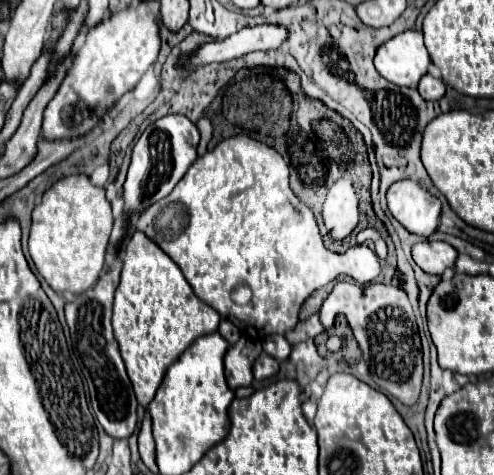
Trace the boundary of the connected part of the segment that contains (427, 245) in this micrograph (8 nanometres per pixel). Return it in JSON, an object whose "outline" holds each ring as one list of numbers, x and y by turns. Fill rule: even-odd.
{"outline":[[420,242,412,248,412,256,426,274,440,276,446,268,454,268,458,252,446,242]]}

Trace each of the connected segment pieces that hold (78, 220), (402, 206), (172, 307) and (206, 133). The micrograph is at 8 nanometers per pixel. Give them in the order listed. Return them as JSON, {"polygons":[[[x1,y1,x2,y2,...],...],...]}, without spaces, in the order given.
{"polygons":[[[76,174,76,176,66,176,62,180,58,180,50,190,44,192,42,202,34,208,32,212,32,228,30,228,30,236,28,236,28,252,30,258,36,264,36,270,40,272,40,276,50,284,50,288,54,292,86,292,88,288,92,288,98,278,100,272,104,268,106,262,106,246,110,240,110,232,112,232,112,208,110,202,104,196,104,188,98,188,90,182,88,176,84,174]],[[402,180,388,190,388,208,392,216,412,234,430,236,438,228,442,202,416,182]],[[134,232,132,238,126,242,124,250,122,250,122,260,124,260,124,268,122,268,122,276,120,276,120,284,116,288,116,298,114,298,114,316,112,316,112,326,114,326,114,336,120,344,120,354,122,360,126,364,134,394,138,404,142,404,144,408,152,402,168,366,178,360,178,356,198,338,210,332,218,330,218,322,220,322,220,314,204,304,190,288,190,284,186,282,184,274,180,272,180,268,172,262,170,256,166,256,166,252,162,252,154,242,150,242,148,236,144,236,142,232]],[[202,118,202,120,196,122,196,126,198,126,200,136,202,136,200,138,200,146,198,146,198,156,202,156,206,152,206,146,210,142,210,138,212,138,212,122,208,118]]]}

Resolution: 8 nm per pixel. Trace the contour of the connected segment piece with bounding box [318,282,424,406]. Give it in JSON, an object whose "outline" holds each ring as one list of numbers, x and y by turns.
{"outline":[[338,282,318,310,320,322,326,328,332,324,336,314,344,314,348,318,350,328,362,350,362,358,378,388,398,398,402,404,414,406,420,396,424,364,416,316,406,292,392,284,372,282,360,286,354,282]]}

